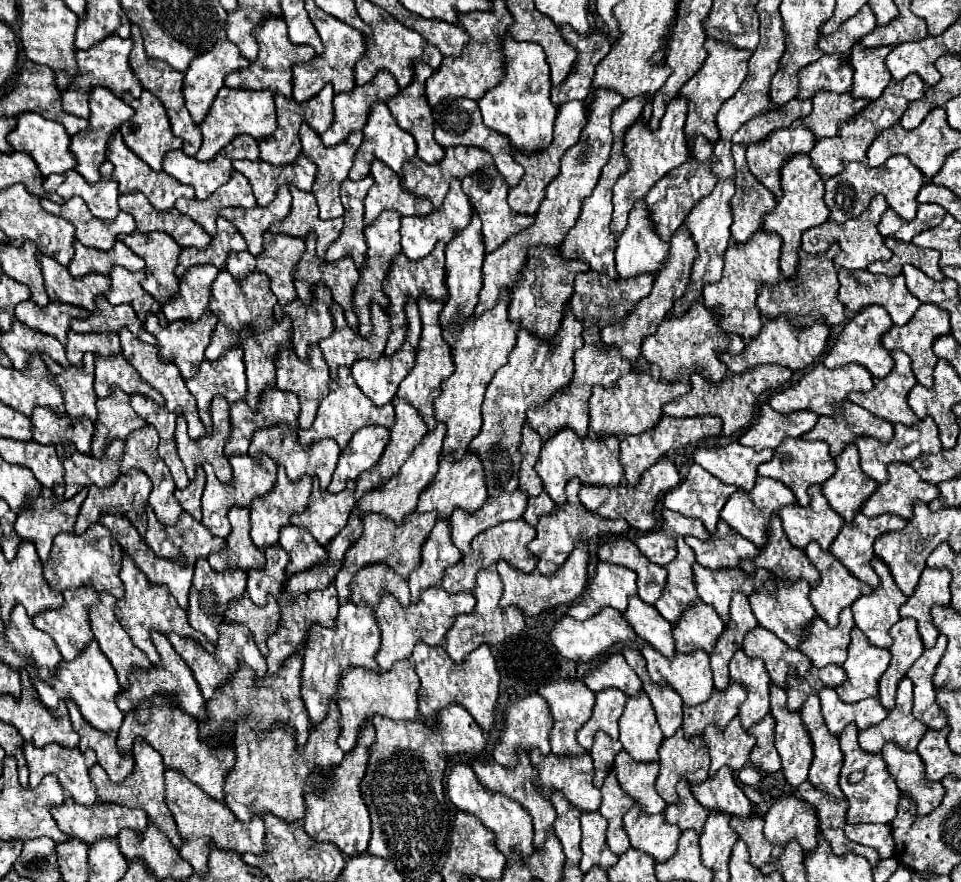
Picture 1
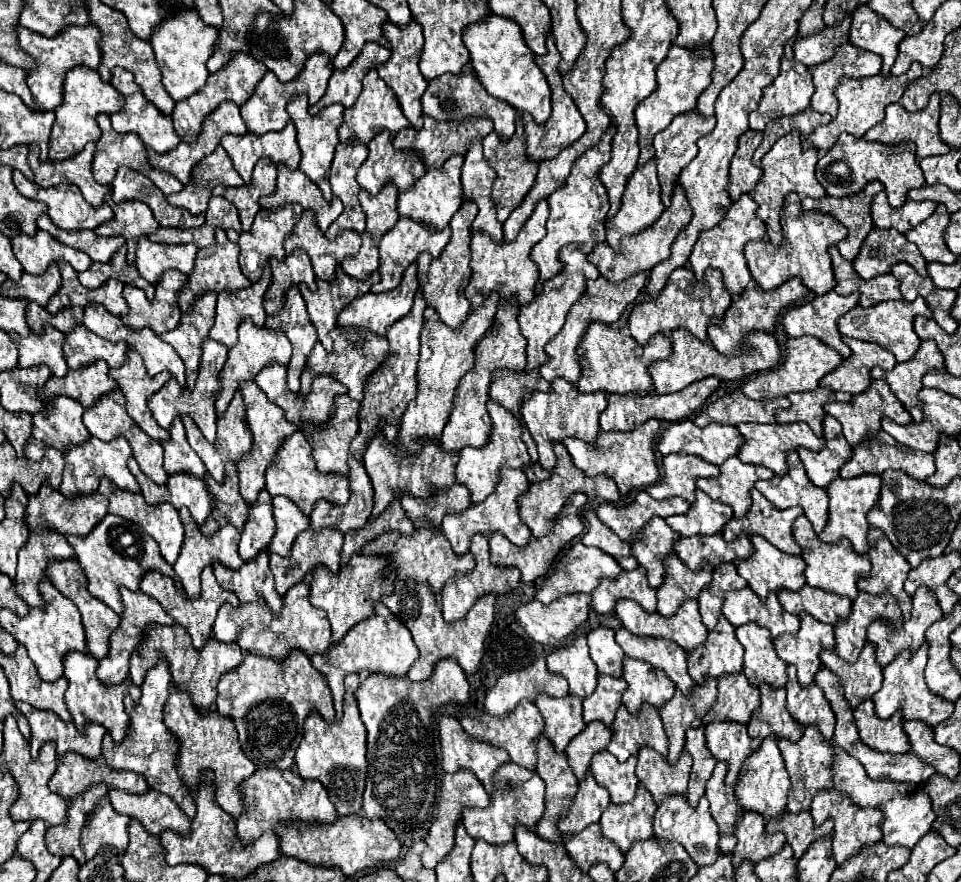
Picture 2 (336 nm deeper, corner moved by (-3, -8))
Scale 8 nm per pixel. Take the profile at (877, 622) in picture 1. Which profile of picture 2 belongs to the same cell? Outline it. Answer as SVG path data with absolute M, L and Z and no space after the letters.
M869 528L867 532L867 542L869 542L869 560L871 560L871 572L867 576L861 576L857 586L859 590L871 592L871 594L881 594L889 590L901 610L903 610L903 620L909 618L913 606L911 606L911 596L903 590L903 582L907 578L907 572L911 570L911 564L901 556L893 544L881 534L879 528Z

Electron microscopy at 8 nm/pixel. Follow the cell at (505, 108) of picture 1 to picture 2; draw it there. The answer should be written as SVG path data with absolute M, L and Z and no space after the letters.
M489 14L485 20L465 26L463 44L471 54L471 64L479 74L481 84L485 90L509 102L513 108L521 112L529 112L537 124L545 122L551 114L551 92L545 76L541 74L539 66L533 60L533 52L525 46L521 28L517 22L505 16Z

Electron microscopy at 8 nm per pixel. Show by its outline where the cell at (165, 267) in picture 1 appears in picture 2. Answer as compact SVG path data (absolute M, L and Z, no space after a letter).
M111 194L105 196L105 204L113 208L113 220L97 226L93 232L101 236L123 236L127 244L127 258L129 262L135 262L135 248L137 238L141 234L151 234L159 228L159 222L153 218L153 212L147 204L137 200L125 200L125 202L113 202Z

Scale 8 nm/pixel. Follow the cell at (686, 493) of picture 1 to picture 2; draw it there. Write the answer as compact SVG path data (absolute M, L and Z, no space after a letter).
M669 454L663 456L663 474L657 484L647 486L647 494L655 500L681 496L689 504L695 498L695 480L701 478L715 478L719 468L699 456L693 454Z

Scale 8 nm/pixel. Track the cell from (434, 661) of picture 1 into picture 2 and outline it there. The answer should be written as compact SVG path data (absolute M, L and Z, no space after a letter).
M395 580L393 592L389 596L383 596L381 602L411 630L413 640L419 648L419 658L413 662L413 666L407 672L409 680L421 682L421 680L429 678L437 660L449 658L449 656L457 656L459 666L467 674L473 674L479 670L479 662L483 656L483 642L493 624L493 614L495 614L495 596L493 594L483 594L473 604L473 608L467 612L467 616L463 620L455 620L455 622L443 620L437 596L427 582Z

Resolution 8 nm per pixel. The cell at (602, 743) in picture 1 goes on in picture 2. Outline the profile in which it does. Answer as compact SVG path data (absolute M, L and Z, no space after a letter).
M591 722L585 726L581 734L577 734L577 738L569 742L569 746L565 748L565 754L567 754L569 766L573 766L573 772L579 780L585 778L585 772L589 770L589 762L593 754L603 750L609 744L609 738L611 738L611 730L603 722Z

